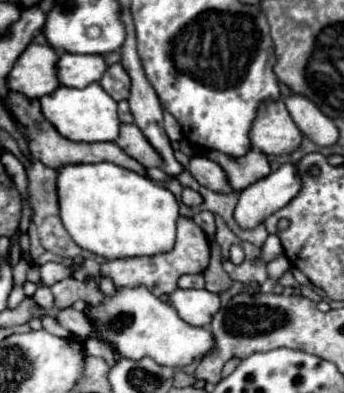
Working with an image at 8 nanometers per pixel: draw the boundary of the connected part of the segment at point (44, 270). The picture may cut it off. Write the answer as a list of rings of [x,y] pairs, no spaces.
[[[46,263],[40,267],[40,281],[46,287],[52,287],[56,281],[64,279],[66,275],[70,275],[72,271],[68,267],[64,267],[62,263]]]

